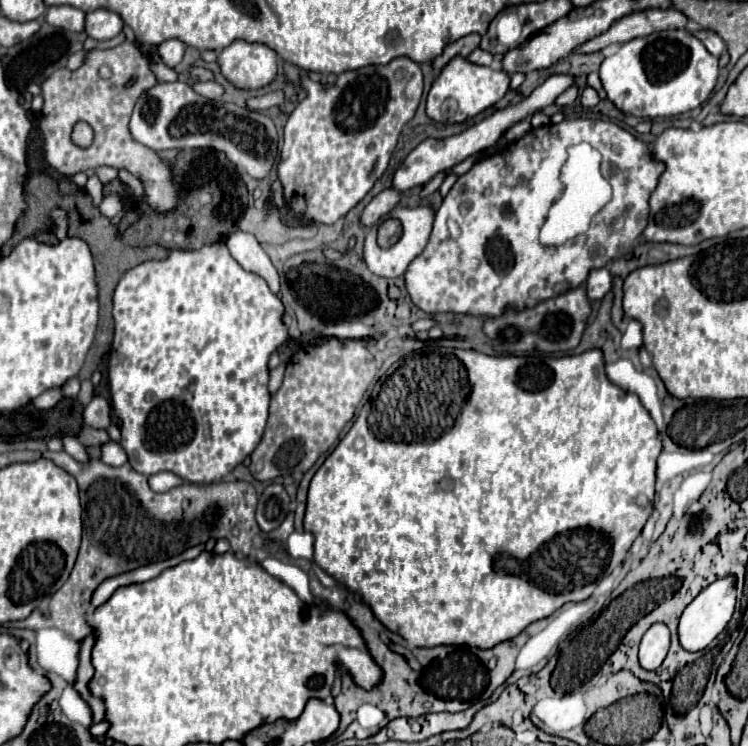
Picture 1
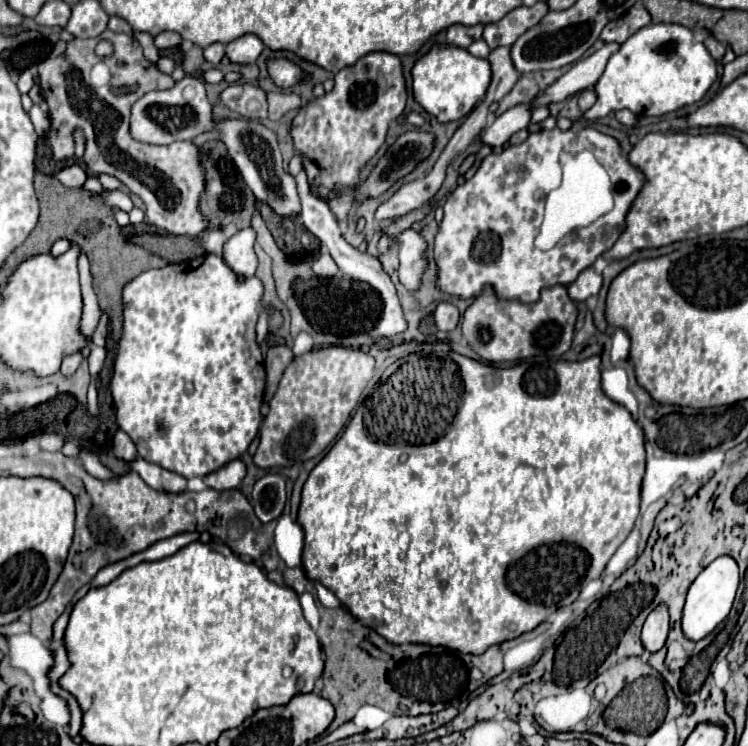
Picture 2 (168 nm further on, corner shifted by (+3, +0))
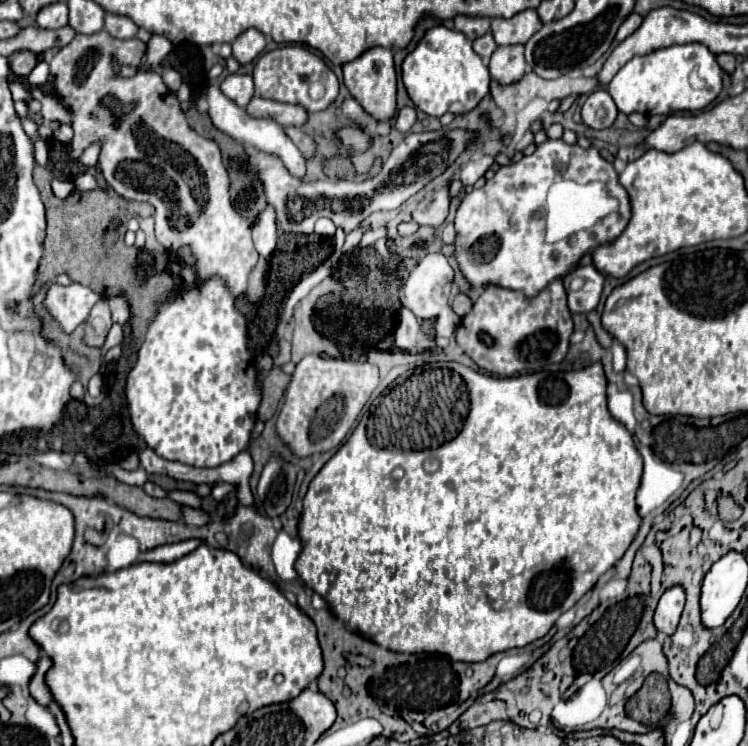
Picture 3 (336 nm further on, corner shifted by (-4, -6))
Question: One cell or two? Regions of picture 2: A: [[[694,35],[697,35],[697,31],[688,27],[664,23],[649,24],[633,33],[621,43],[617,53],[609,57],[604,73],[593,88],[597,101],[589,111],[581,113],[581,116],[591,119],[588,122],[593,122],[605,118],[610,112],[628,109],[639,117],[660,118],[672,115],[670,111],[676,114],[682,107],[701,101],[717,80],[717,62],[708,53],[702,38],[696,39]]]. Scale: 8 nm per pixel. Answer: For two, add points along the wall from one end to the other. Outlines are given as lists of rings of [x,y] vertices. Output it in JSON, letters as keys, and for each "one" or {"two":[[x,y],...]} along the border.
{"A":"one"}

